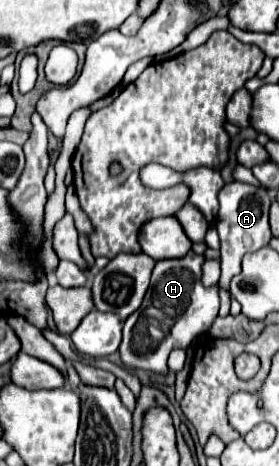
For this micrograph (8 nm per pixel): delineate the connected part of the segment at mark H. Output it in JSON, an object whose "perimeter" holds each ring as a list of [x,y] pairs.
{"perimeter":[[[189,250],[183,258],[159,260],[153,268],[151,286],[143,298],[143,304],[133,312],[123,326],[121,360],[129,368],[143,368],[149,372],[167,374],[167,358],[173,348],[187,348],[191,340],[205,334],[219,310],[217,284],[205,288],[201,282],[201,266],[205,256]]]}

